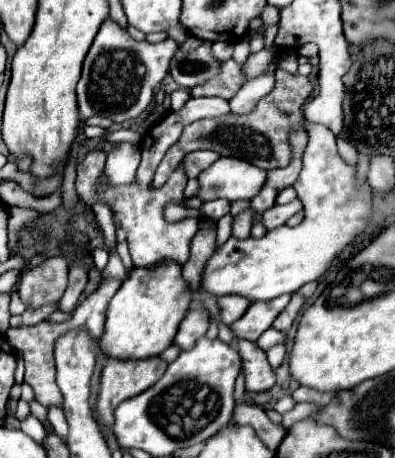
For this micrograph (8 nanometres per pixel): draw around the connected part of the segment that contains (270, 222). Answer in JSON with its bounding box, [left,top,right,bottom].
[263,199,301,229]

